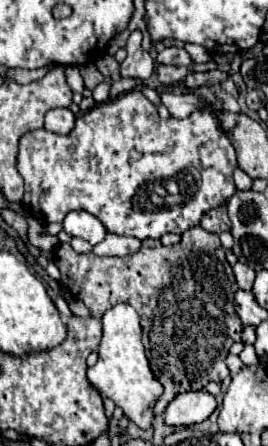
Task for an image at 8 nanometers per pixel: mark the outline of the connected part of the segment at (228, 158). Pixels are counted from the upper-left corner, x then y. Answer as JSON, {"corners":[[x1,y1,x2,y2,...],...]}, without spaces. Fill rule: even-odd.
{"corners":[[139,90,121,94,117,100,109,100,103,102,99,106,95,106,93,110,79,114,77,116,77,124,75,130,69,136,59,136,47,130,31,130,27,134,21,136,19,140,19,154,17,154,17,170,25,180,25,196,23,196,23,204,27,204,33,212,41,214,45,218,45,222,63,222,65,214,71,210,85,210,89,214,97,214,97,218,101,218,101,222,105,224,105,228,113,234,123,234,123,236,135,236,139,240,143,238,161,238,167,232,175,232,175,234,183,234,185,230,189,230,189,226,197,226,201,216,211,210,213,206,219,206,223,202,227,202,227,198,231,198,237,188,233,184,233,170,237,168,237,158,235,158,235,150,229,142,229,138,225,136,225,132,219,128,219,120,213,112,213,108,205,108,205,110,197,110,193,112,189,118,177,120,177,118,167,118,161,120,157,114,157,106,153,106],[139,152,141,158,139,160,131,160,131,154]]}

